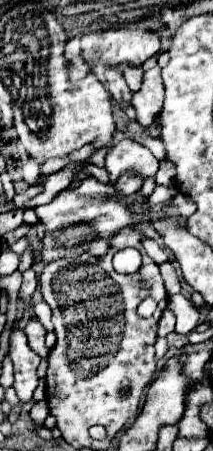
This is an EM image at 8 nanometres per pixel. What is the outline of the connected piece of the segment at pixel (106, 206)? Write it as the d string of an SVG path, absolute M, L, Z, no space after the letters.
M95 177L85 179L77 189L61 191L51 203L37 207L35 213L37 213L37 217L43 219L43 225L47 227L47 231L63 231L73 225L89 225L91 231L119 231L121 227L127 227L135 219L145 221L145 223L153 221L151 213L135 215L133 209L121 205L121 199L117 197L115 189L111 185L99 183Z

